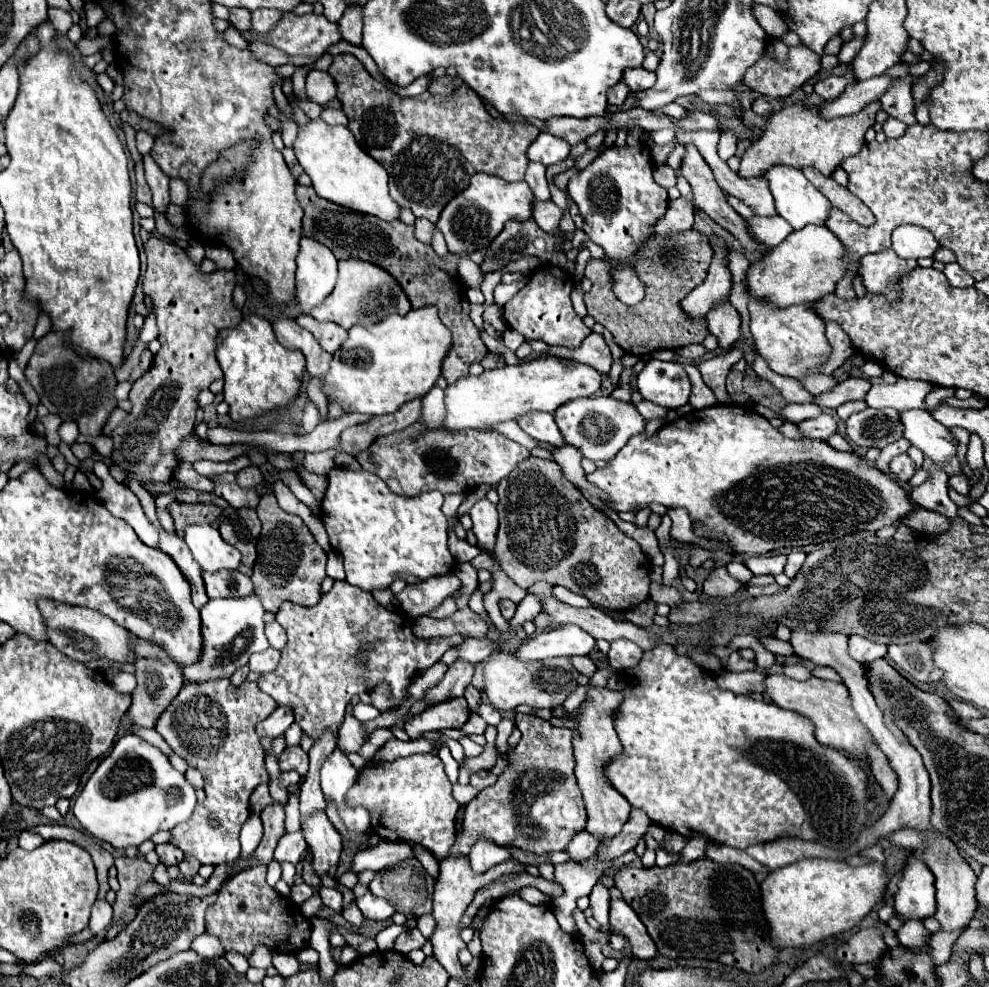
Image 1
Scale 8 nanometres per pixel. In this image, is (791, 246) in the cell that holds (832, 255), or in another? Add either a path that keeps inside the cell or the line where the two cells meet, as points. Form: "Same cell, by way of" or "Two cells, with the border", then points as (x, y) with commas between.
Same cell, by way of (811, 247)

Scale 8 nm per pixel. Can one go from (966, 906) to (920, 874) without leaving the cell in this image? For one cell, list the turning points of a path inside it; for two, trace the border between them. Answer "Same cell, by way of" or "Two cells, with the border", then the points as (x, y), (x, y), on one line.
Two cells, with the border (918, 854), (919, 858), (921, 858), (921, 860), (924, 860), (924, 863), (928, 865), (930, 871), (932, 871), (935, 877), (936, 910), (932, 916)

